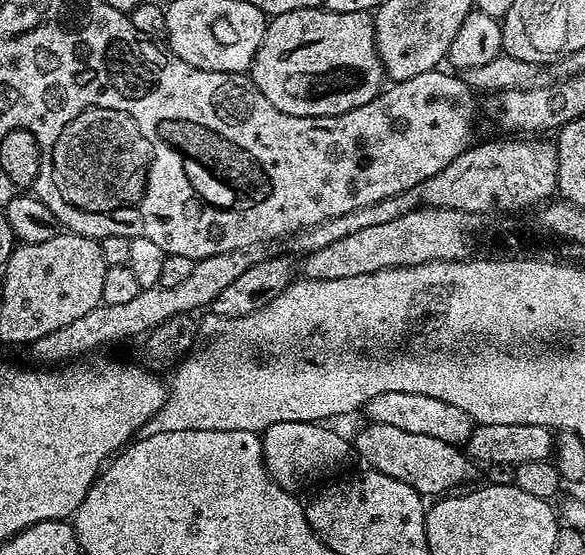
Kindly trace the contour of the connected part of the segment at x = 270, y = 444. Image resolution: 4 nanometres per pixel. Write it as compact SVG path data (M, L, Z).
M282 421L270 425L262 434L262 456L266 471L286 490L296 491L306 479L316 479L336 470L352 455L352 445L322 423Z

